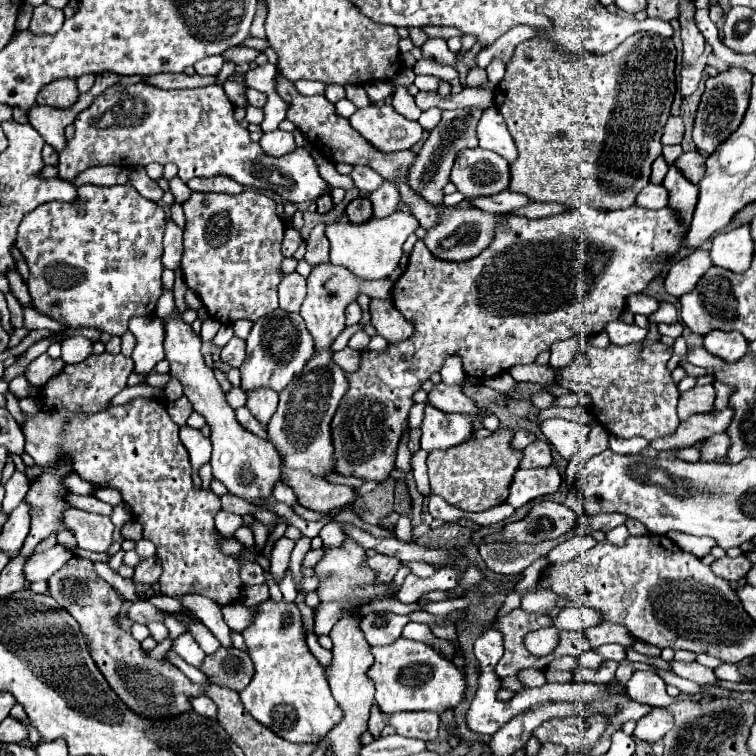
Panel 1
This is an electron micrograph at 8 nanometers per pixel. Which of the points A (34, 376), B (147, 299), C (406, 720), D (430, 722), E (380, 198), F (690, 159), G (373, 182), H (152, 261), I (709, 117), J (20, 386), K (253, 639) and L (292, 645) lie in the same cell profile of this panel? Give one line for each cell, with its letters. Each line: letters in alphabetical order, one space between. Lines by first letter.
A
B H
C D
E
F
G
I
J
K L

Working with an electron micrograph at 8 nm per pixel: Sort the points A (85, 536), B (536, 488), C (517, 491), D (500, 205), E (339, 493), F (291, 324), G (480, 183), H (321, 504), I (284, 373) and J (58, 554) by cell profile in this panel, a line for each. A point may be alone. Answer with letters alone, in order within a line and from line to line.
A
B C
D
E H
F I
G
J

